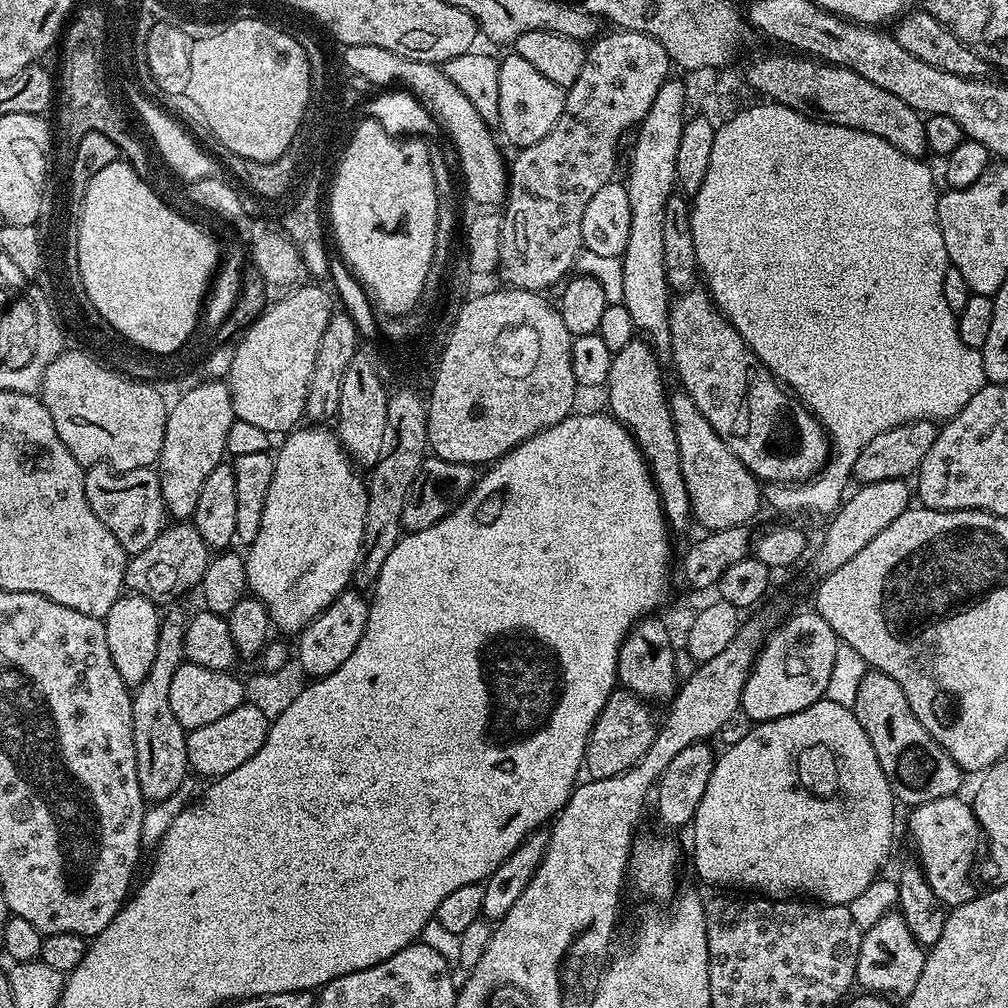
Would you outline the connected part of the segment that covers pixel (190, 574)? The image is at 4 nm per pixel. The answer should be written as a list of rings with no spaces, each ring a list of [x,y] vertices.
[[[172,522],[146,546],[129,559],[124,575],[124,586],[129,593],[145,596],[158,606],[168,606],[171,600],[184,596],[188,591],[199,589],[208,569],[210,549],[191,522]]]

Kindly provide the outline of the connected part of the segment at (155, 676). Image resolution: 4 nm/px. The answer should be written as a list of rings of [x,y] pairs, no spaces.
[[[163,613],[158,634],[158,654],[154,654],[154,663],[150,674],[135,687],[132,692],[132,729],[134,730],[134,750],[136,751],[136,777],[145,801],[155,802],[170,798],[181,791],[183,782],[190,776],[186,738],[188,732],[174,718],[174,709],[170,707],[170,682],[180,669],[184,659],[184,639],[189,613]]]

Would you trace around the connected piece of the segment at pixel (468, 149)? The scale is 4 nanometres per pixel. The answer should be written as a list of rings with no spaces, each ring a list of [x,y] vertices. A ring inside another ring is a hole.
[[[349,44],[343,51],[345,69],[349,73],[365,77],[371,82],[373,89],[388,90],[395,86],[405,92],[411,92],[420,100],[442,132],[444,128],[445,134],[452,139],[456,156],[460,159],[460,168],[464,171],[468,196],[474,203],[499,205],[507,197],[510,168],[506,160],[504,164],[504,156],[496,145],[497,133],[485,122],[482,114],[478,114],[467,91],[463,87],[460,89],[447,76],[449,73],[441,65],[414,58],[402,58],[402,54],[394,54],[394,50],[382,50],[382,46]]]

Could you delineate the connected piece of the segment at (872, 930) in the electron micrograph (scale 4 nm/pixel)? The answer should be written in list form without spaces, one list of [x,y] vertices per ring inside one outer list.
[[[891,910],[878,922],[863,929],[860,937],[860,953],[856,963],[856,984],[865,993],[889,998],[907,998],[918,982],[918,974],[922,974],[925,949],[910,934],[910,926],[906,926],[899,911]]]

